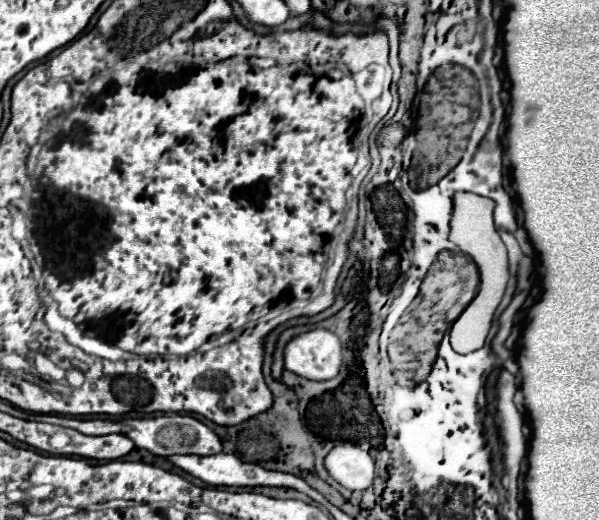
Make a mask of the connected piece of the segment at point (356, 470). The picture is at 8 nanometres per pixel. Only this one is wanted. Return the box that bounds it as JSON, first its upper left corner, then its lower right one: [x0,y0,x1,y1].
[324,442,374,490]

